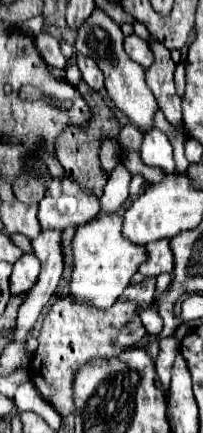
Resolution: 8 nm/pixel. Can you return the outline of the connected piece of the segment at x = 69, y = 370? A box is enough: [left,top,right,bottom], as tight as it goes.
[34,276,156,416]

